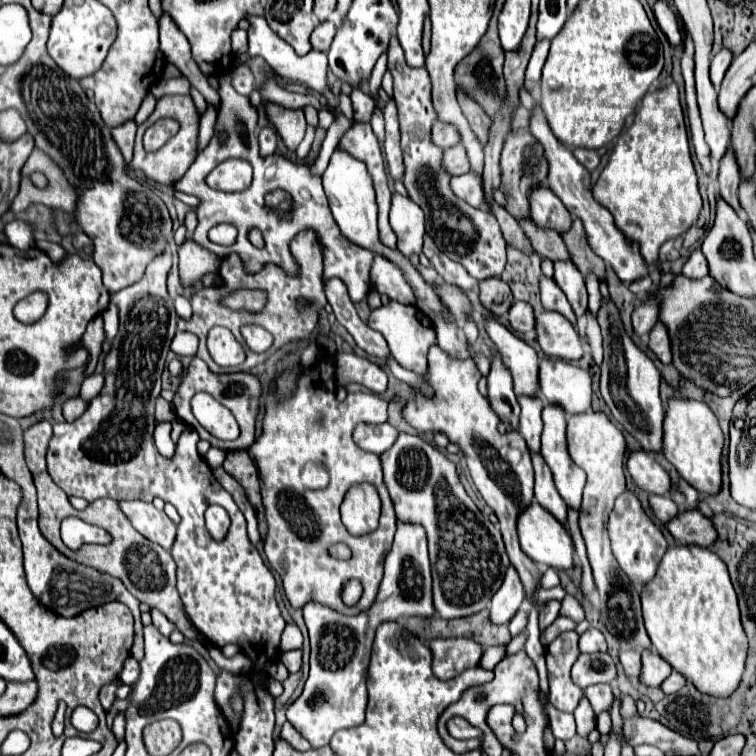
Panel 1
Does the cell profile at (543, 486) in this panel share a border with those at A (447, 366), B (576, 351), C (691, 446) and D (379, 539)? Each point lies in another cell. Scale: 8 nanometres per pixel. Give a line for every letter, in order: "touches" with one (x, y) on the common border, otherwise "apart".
A: touches (533, 477)
B: apart
C: apart
D: apart

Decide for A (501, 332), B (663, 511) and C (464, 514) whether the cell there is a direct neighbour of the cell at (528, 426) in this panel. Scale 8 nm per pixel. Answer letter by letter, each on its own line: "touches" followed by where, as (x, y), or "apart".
A: touches (529, 396)
B: apart
C: apart

